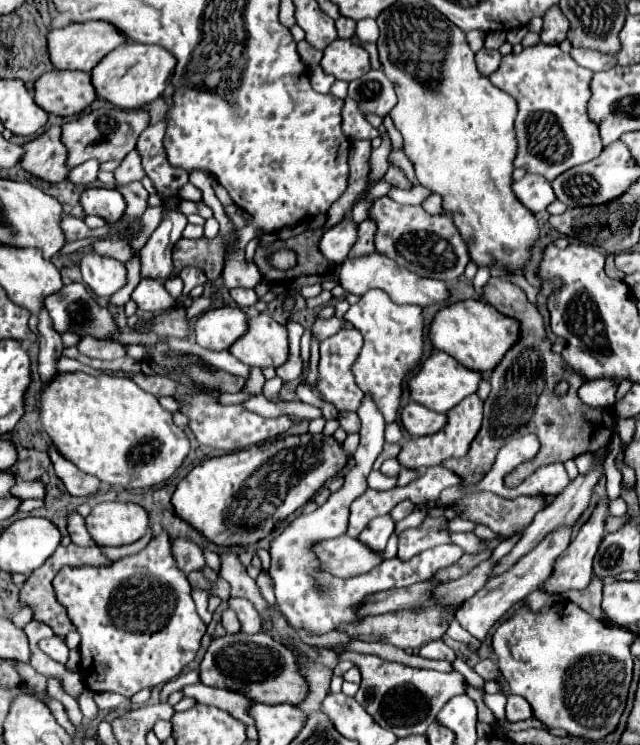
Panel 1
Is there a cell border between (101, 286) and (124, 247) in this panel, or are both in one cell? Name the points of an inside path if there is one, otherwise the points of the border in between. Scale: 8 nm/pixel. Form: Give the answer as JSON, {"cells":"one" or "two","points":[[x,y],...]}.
{"cells":"two","points":[[89,249],[96,252],[96,254],[100,254],[100,256],[107,256],[108,258],[125,263]]}

